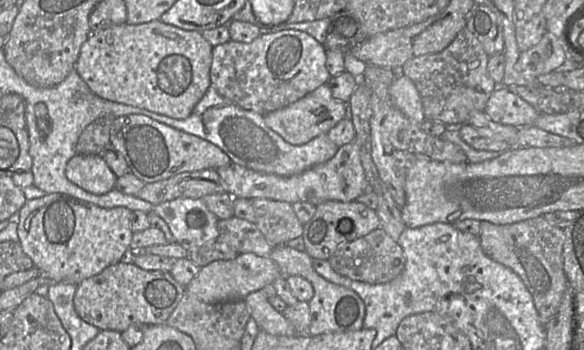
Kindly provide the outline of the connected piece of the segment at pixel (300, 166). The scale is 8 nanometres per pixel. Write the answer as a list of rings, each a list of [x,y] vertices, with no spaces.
[[[209,87],[195,105],[192,113],[185,119],[174,119],[149,110],[146,111],[150,113],[153,120],[198,136],[216,145],[228,155],[232,163],[266,174],[276,174],[283,177],[300,174],[330,160],[338,150],[338,147],[326,134],[320,134],[303,145],[292,145],[286,142],[267,127],[261,114],[239,107],[221,96],[213,87]]]

